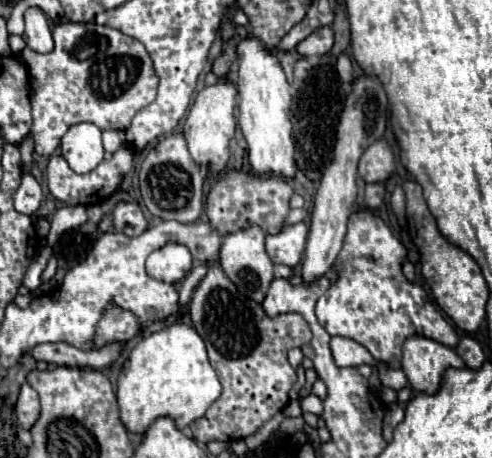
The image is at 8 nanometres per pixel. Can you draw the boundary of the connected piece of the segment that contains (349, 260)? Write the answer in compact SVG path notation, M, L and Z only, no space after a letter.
M359 210L349 218L345 242L335 260L339 280L317 302L317 318L331 336L357 340L373 358L393 368L401 366L401 346L413 334L423 334L449 348L455 348L459 340L455 328L437 312L429 294L407 282L401 272L403 260L405 248L385 222L367 210Z

